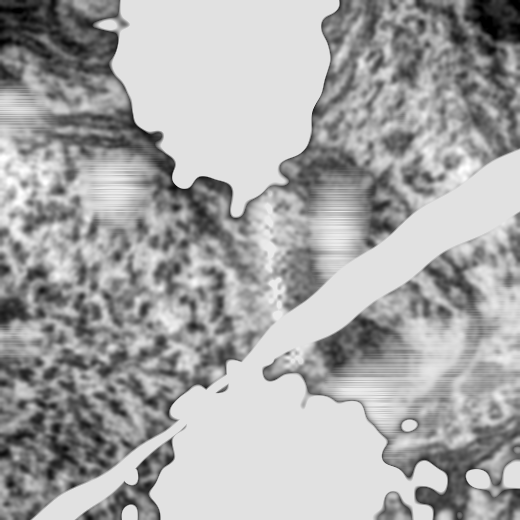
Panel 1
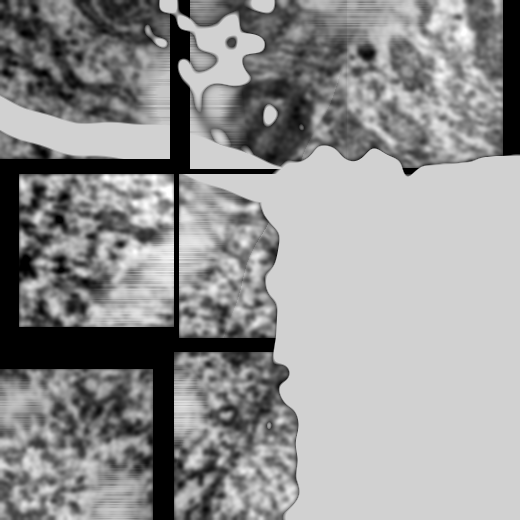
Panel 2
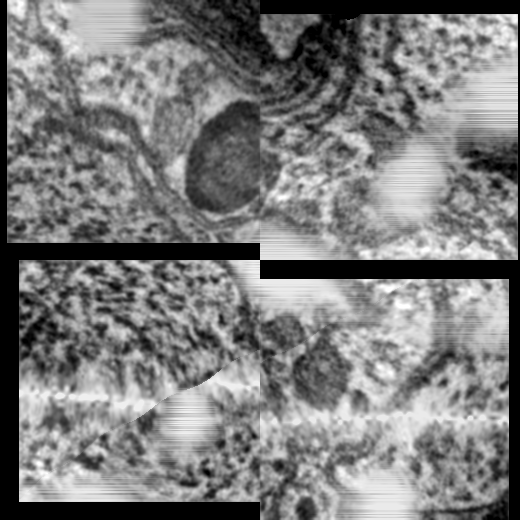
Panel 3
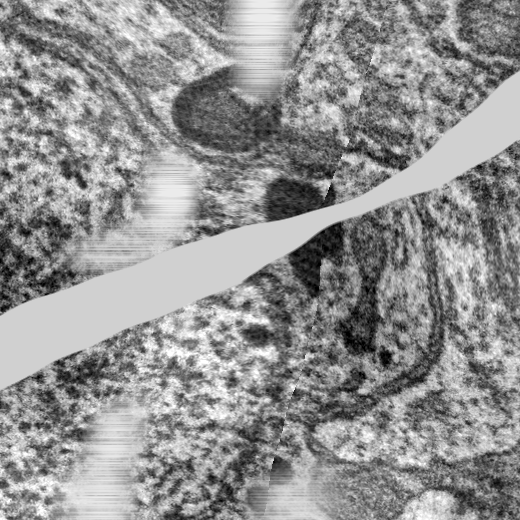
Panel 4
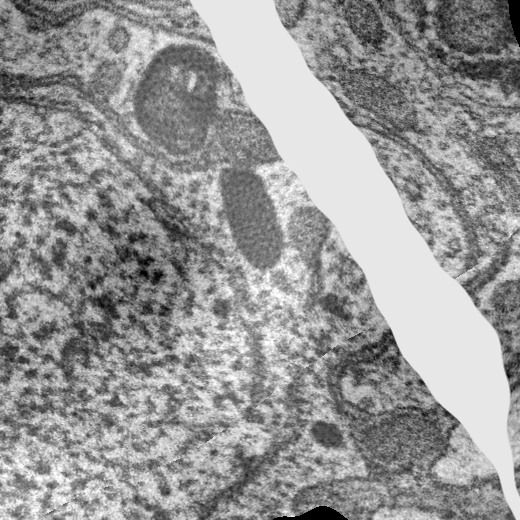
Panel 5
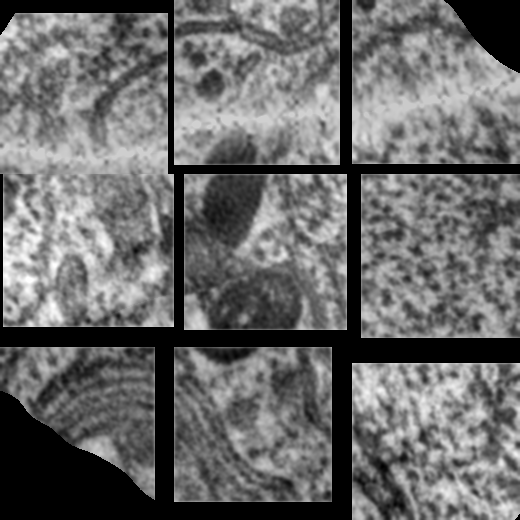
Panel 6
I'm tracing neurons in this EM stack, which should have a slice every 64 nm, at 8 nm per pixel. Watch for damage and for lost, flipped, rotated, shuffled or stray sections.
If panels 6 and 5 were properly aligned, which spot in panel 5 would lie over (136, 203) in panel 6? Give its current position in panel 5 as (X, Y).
(364, 98)

